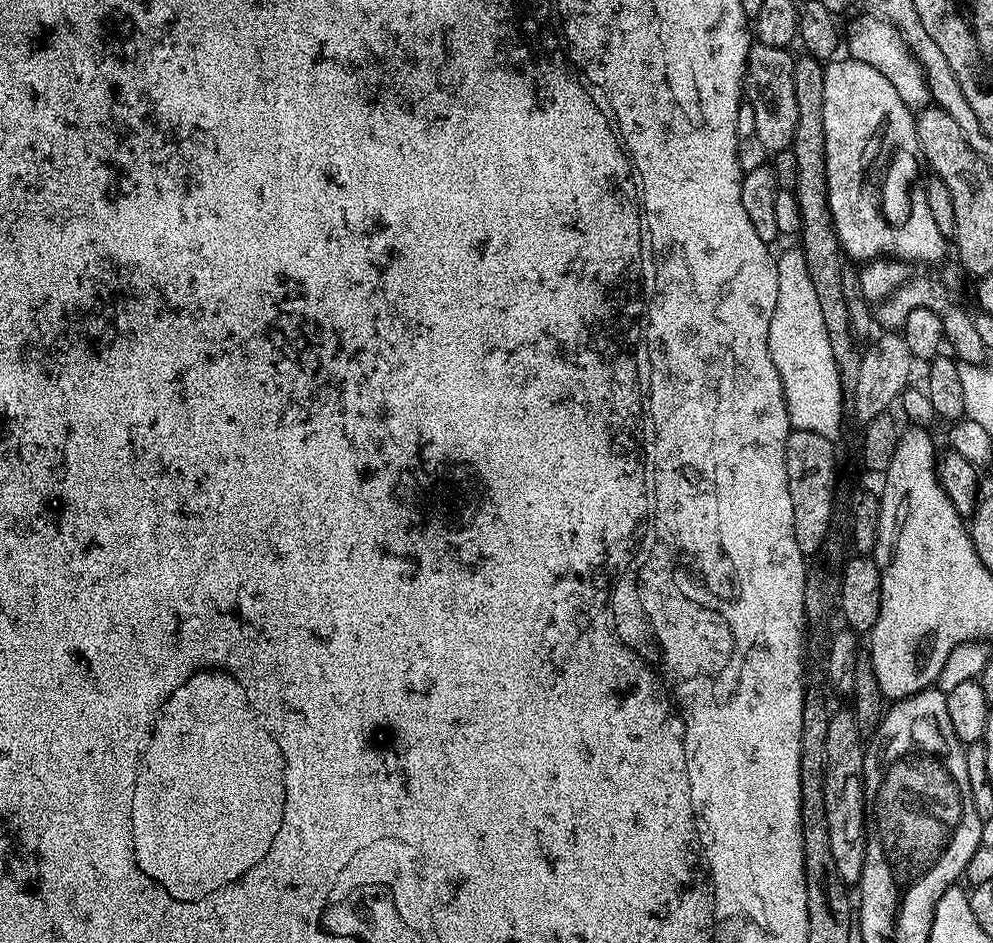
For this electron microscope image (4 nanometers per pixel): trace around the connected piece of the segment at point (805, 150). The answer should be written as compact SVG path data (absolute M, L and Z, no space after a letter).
M807 54L801 55L801 60L797 59L792 65L792 78L794 84L794 98L798 104L798 122L794 126L794 136L790 145L792 154L794 156L794 170L796 171L796 177L794 178L794 186L791 191L796 193L796 201L798 202L798 210L800 211L800 231L798 233L798 244L802 249L804 257L806 258L806 266L808 267L808 273L810 278L814 282L814 290L818 294L820 299L820 305L822 306L822 322L826 322L826 339L830 341L830 354L834 354L834 366L838 366L838 374L840 375L840 390L844 395L845 401L851 402L854 398L855 386L857 385L859 369L861 369L860 355L861 349L856 348L857 339L854 337L851 330L851 324L848 321L846 299L843 297L843 288L841 282L842 268L840 268L840 260L842 261L842 250L838 245L836 239L836 231L832 226L832 215L828 210L828 187L826 186L826 164L824 162L824 131L822 130L822 82L824 81L824 64L821 61L816 60L814 57Z

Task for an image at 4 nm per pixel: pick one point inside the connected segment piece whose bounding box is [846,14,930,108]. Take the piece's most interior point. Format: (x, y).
(870, 39)

